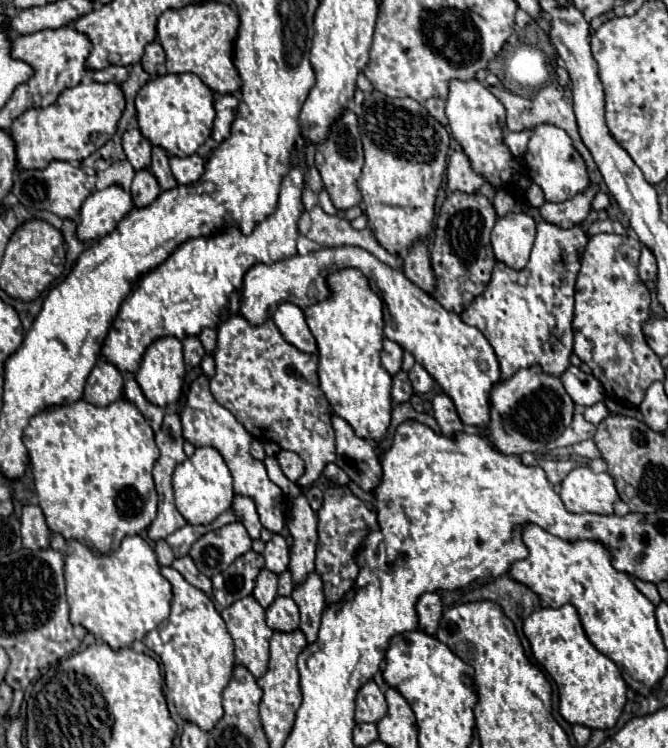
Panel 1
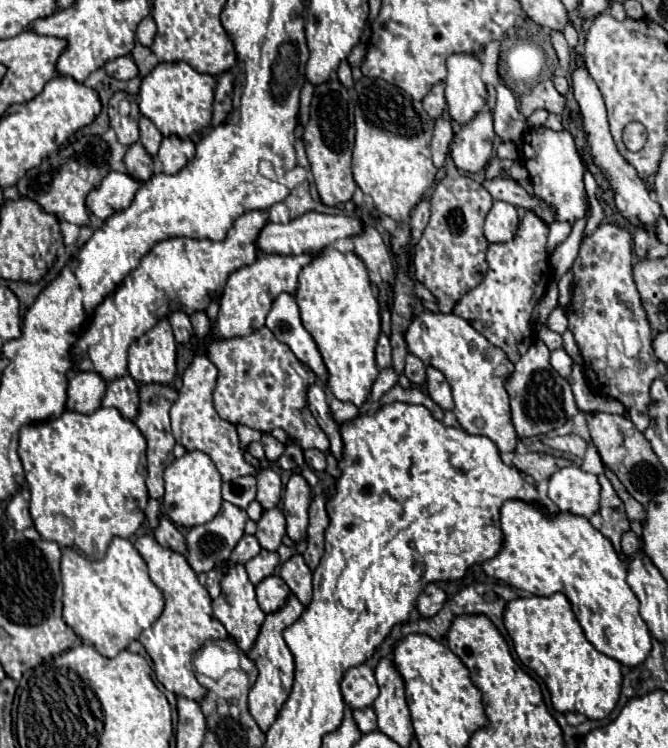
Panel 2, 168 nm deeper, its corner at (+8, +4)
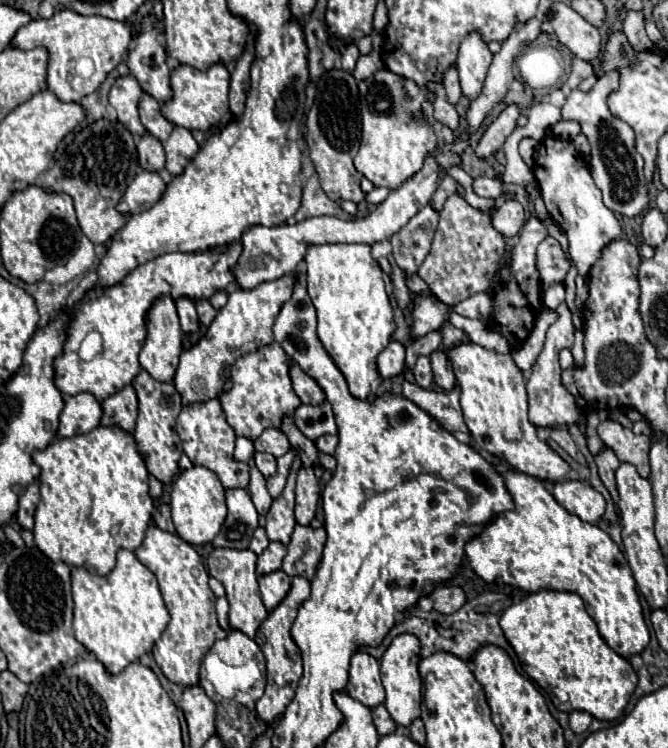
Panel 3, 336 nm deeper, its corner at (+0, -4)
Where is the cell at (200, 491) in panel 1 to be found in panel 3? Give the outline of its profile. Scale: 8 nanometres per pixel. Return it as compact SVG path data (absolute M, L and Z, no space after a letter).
M191 467L187 471L181 471L177 475L177 481L173 483L169 505L171 505L171 515L173 515L177 535L191 545L209 543L219 533L227 517L225 489L219 483L219 477L207 467Z

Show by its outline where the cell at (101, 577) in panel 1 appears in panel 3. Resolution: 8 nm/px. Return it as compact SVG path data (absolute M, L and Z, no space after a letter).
M121 549L117 553L117 565L109 575L95 575L89 573L85 567L71 567L71 581L75 601L75 617L73 617L75 639L81 645L85 645L87 651L95 653L95 657L105 665L109 673L123 671L129 663L137 661L143 653L151 651L155 641L161 637L161 631L169 623L169 611L163 603L155 575L143 563L139 563L135 553L127 549Z

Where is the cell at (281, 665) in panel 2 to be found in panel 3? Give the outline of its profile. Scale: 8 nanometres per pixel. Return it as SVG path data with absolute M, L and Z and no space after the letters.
M293 577L291 581L291 591L287 593L287 597L277 605L277 609L273 609L269 613L269 617L261 623L257 635L255 635L255 643L259 645L259 649L265 655L265 663L267 663L267 687L263 697L257 701L257 715L265 721L265 723L273 723L285 709L287 703L291 703L291 699L295 697L297 691L297 683L303 675L303 667L301 667L301 651L295 645L295 641L291 639L291 627L293 621L297 617L299 611L299 603L303 603L303 599L307 599L307 595L311 595L311 585L305 577Z

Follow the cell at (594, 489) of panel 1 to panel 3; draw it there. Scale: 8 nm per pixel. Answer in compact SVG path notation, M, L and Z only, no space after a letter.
M575 479L575 481L557 481L553 485L553 497L561 507L569 513L577 515L587 523L597 523L605 513L605 497L593 489L591 485Z

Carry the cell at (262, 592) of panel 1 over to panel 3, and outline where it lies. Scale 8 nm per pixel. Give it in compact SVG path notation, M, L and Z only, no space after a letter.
M269 543L269 547L257 559L257 575L267 575L281 569L283 555L287 555L287 547L281 543Z

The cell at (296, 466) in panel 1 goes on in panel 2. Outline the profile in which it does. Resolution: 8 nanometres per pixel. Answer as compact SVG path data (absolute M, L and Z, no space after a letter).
M263 433L261 437L261 443L263 443L263 449L265 449L265 455L269 461L275 461L279 459L279 455L285 451L285 445L279 443L271 433Z

